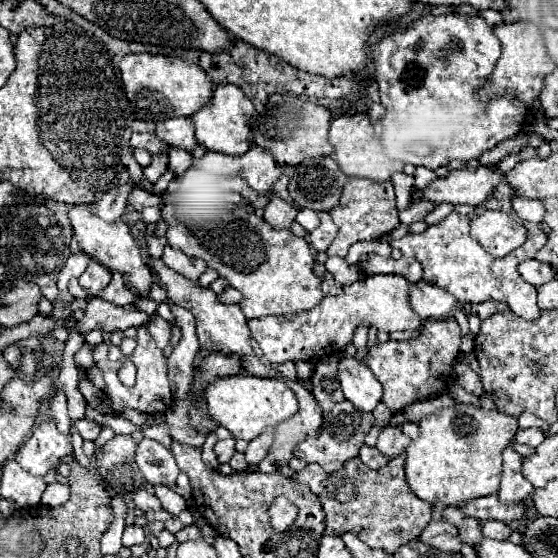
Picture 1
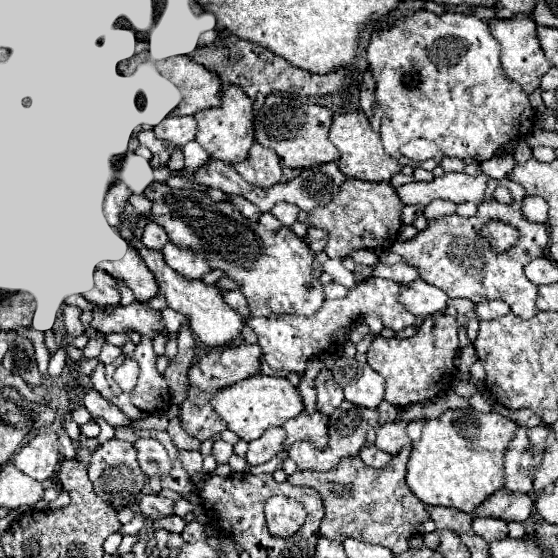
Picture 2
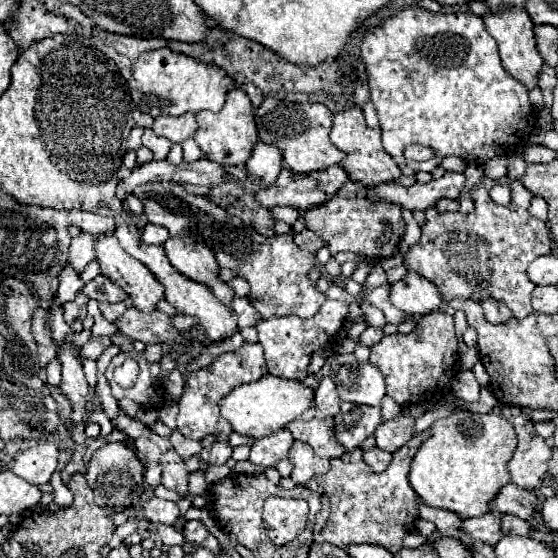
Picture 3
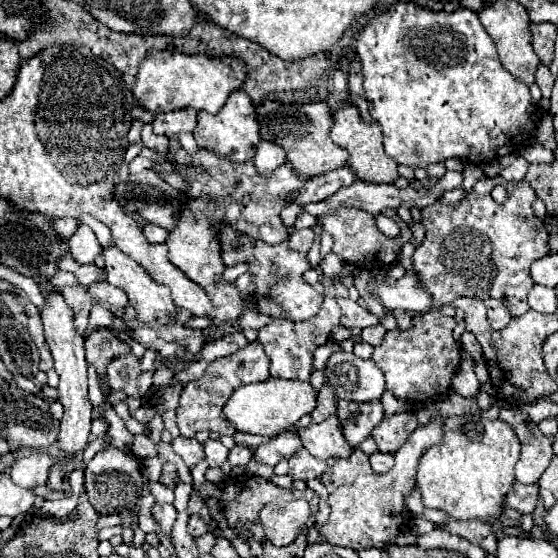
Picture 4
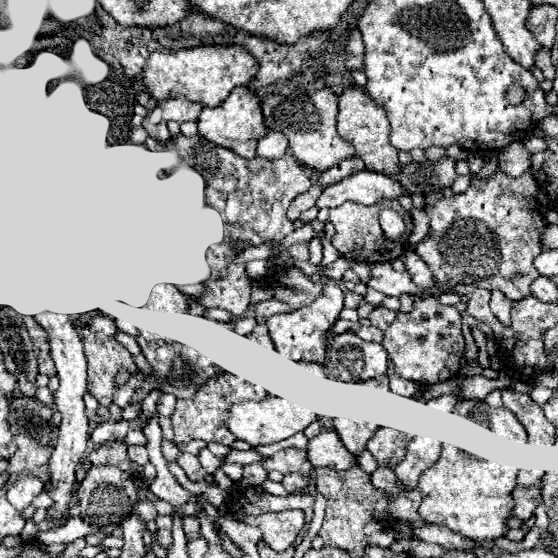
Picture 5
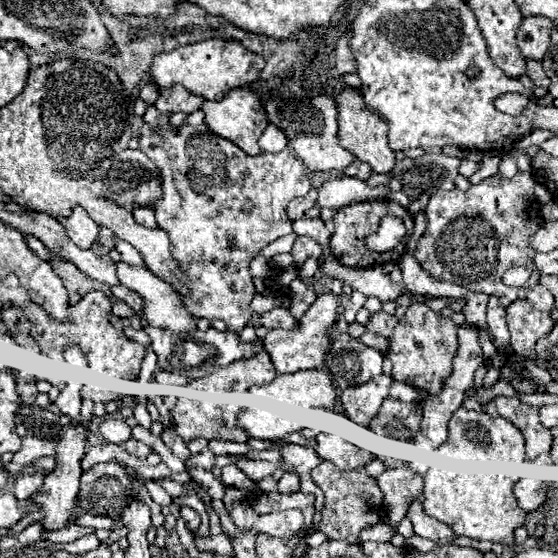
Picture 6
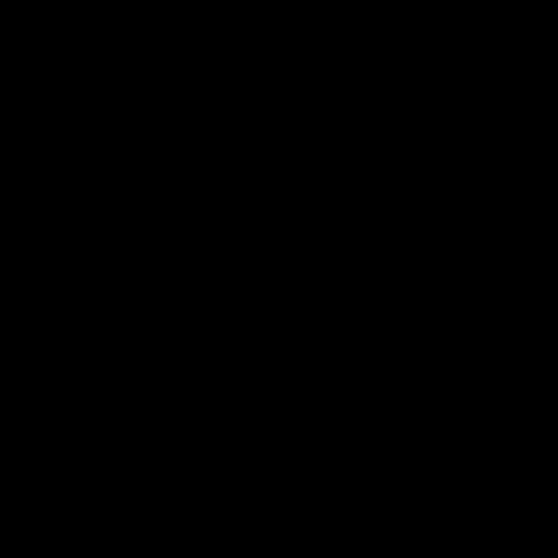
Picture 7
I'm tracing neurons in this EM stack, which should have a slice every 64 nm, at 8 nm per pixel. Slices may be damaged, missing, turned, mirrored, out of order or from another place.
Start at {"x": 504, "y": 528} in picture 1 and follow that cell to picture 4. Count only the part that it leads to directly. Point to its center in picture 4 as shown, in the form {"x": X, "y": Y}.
{"x": 478, "y": 532}

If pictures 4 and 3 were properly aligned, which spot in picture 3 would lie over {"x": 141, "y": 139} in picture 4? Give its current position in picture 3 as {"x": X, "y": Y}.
{"x": 141, "y": 139}

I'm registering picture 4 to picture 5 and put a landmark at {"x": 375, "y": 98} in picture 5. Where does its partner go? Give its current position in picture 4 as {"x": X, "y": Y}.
{"x": 370, "y": 113}

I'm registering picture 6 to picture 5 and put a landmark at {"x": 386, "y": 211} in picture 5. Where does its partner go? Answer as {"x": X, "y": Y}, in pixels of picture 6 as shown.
{"x": 384, "y": 212}

